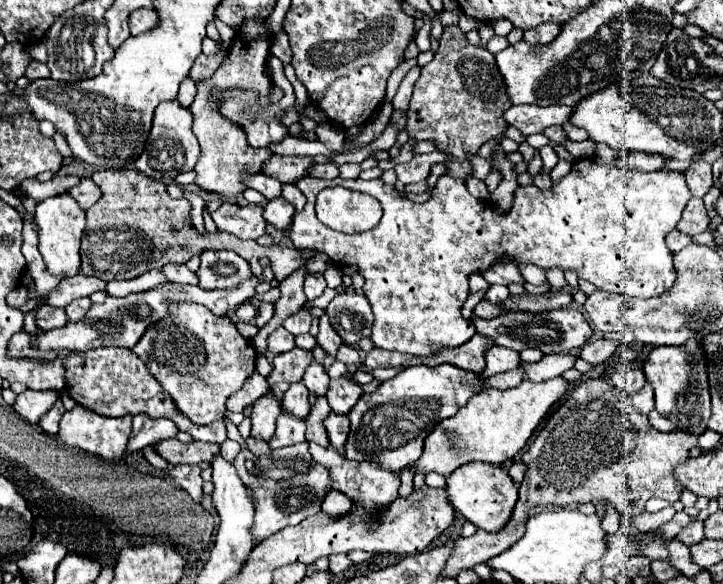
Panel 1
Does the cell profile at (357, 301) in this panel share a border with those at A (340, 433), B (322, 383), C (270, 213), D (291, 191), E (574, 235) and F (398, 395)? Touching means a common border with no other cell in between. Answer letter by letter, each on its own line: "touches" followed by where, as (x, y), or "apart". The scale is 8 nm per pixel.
A: apart
B: apart
C: apart
D: apart
E: touches (371, 311)
F: apart

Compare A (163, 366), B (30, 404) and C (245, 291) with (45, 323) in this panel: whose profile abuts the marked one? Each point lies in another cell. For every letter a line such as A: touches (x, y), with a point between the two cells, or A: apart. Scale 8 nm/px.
A: apart
B: apart
C: touches (55, 328)

